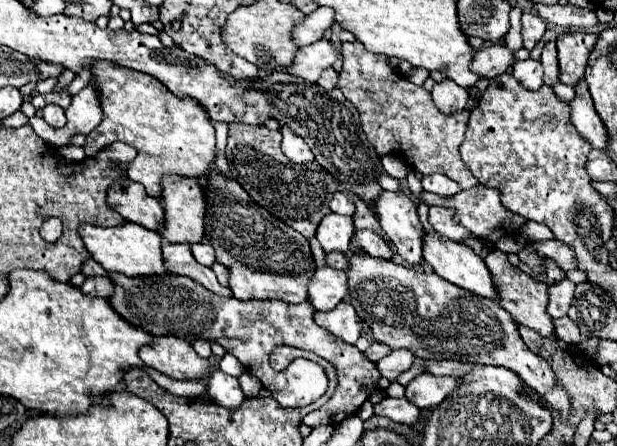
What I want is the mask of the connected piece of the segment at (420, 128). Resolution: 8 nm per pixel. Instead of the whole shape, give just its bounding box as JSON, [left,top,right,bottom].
[339,41,477,189]

